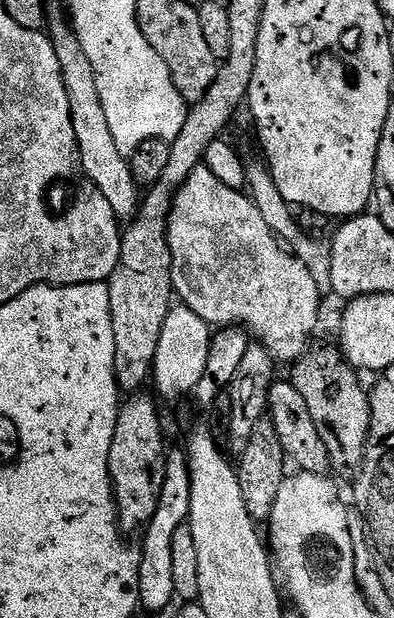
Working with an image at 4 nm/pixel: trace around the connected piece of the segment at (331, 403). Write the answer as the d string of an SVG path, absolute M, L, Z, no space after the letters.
M329 346L306 350L292 370L292 384L299 388L303 401L319 427L319 436L323 436L323 444L327 444L332 473L356 475L365 459L371 424L370 391L367 386L365 390L364 384L357 379L358 371L345 361L340 349L333 347L332 350Z

